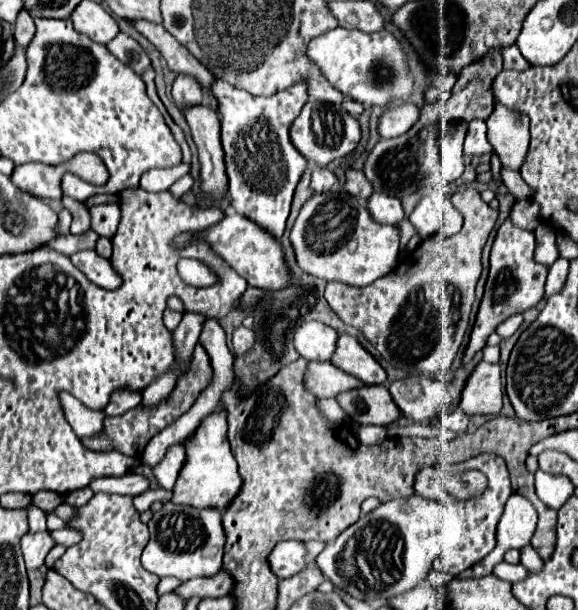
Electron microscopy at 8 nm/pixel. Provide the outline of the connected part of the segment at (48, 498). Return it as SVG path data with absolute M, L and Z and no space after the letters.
M38 493L36 495L36 499L32 499L32 503L36 503L36 507L40 507L46 515L50 515L50 513L54 513L54 509L58 507L58 505L62 505L64 503L64 497L62 495L56 495L56 493Z

